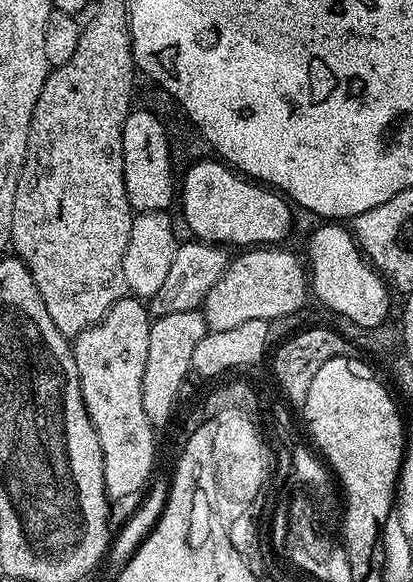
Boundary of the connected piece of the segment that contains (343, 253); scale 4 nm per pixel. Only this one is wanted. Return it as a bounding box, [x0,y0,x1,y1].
[307,223,389,329]

